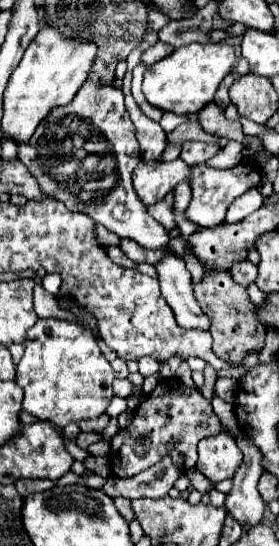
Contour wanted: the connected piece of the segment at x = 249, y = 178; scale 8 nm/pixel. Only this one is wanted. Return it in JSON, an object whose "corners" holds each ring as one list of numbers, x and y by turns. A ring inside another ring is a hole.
{"corners":[[241,161,231,169,213,169,209,165,195,165,191,171,191,189,193,197,187,207,187,217,199,227,215,227,225,221,225,211,229,205,241,197,245,191,261,183,261,167,255,161]]}

